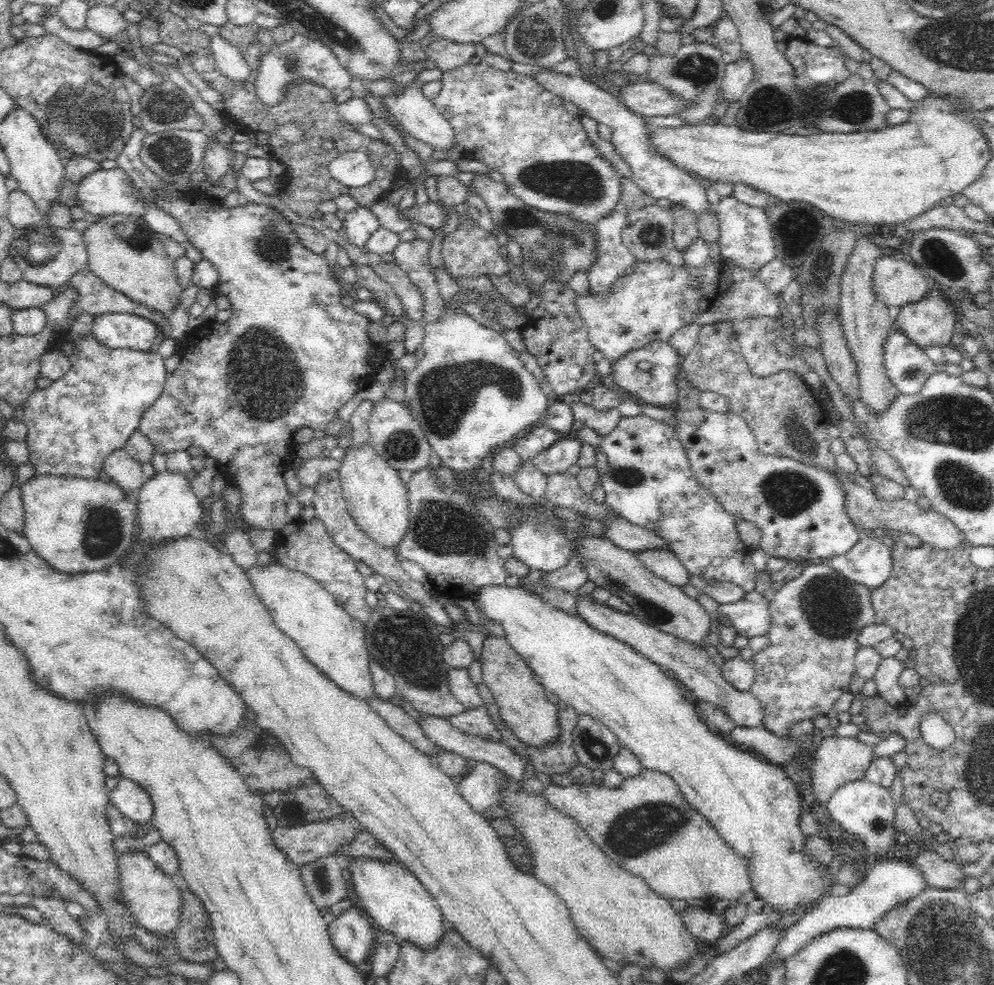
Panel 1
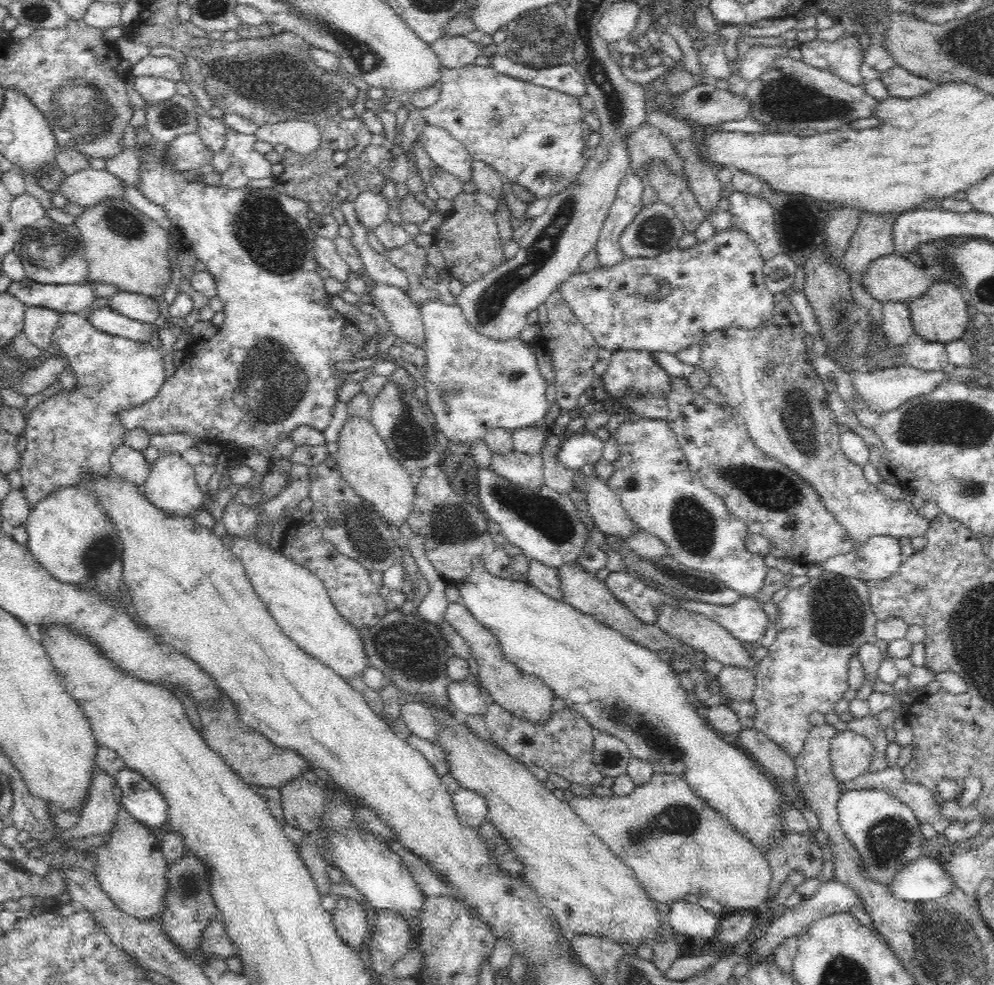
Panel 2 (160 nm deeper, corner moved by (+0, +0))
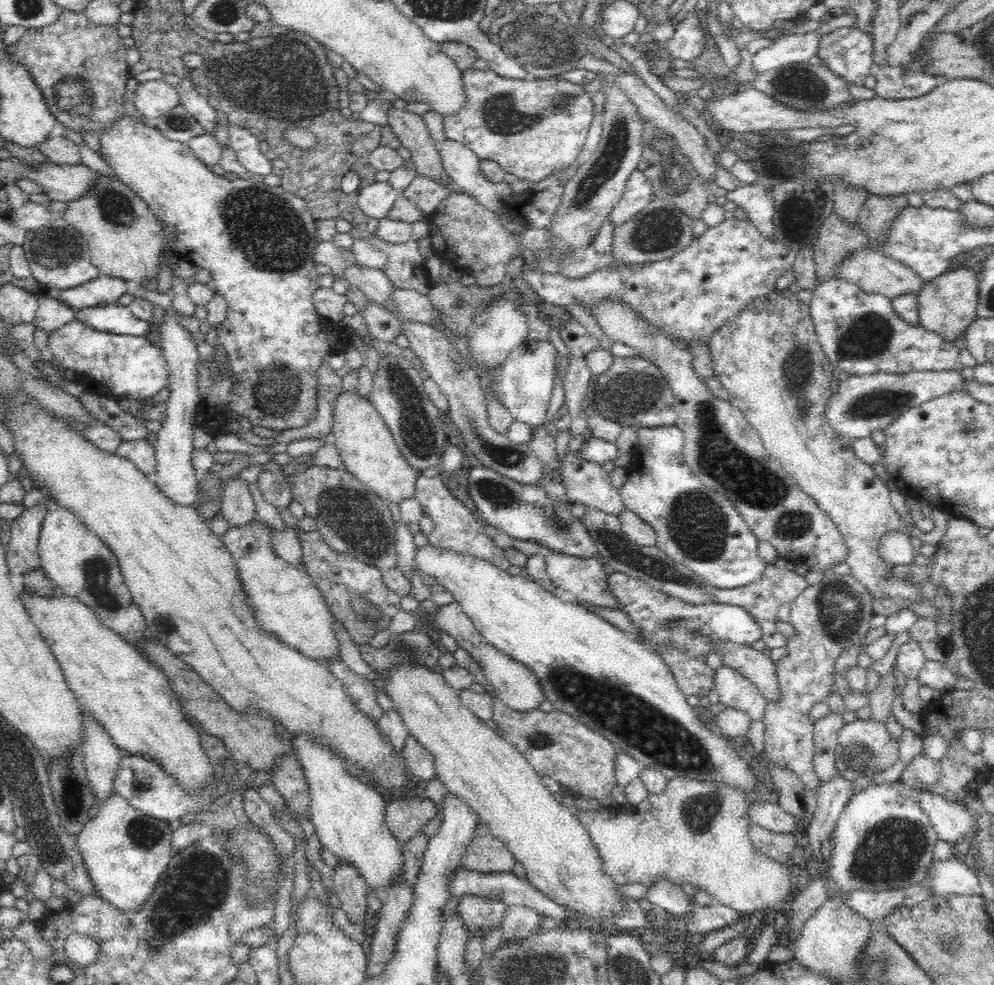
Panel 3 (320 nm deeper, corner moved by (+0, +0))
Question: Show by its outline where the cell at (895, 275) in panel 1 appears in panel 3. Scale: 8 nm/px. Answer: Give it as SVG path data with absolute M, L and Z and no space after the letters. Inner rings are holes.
M868 246L854 250L850 256L846 256L838 268L836 268L838 277L855 284L861 291L882 294L888 298L895 299L904 294L916 293L924 282L918 275L906 264L897 260L892 260L888 256L884 256L876 249L870 249Z

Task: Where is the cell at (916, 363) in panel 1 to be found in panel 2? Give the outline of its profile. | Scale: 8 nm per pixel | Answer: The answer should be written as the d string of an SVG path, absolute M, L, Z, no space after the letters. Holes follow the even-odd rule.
M889 302L883 306L882 329L893 346L902 346L915 333L908 302Z

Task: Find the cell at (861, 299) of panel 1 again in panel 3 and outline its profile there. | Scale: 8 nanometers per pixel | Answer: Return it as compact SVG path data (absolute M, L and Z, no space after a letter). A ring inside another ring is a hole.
M902 192L898 196L879 196L879 194L869 194L862 205L857 217L860 227L868 235L867 246L875 249L876 244L883 240L887 232L889 223L900 214L902 208L908 206L908 193Z

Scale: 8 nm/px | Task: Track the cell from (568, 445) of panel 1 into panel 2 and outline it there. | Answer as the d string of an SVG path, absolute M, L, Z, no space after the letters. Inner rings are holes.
M587 432L583 435L574 434L564 437L561 450L555 455L566 465L566 468L576 471L585 464L597 463L603 458L603 450L604 441L595 433Z

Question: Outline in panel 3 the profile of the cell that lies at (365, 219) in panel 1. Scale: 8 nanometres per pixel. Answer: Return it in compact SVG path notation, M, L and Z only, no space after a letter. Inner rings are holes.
M388 181L375 182L360 191L357 201L366 217L383 220L388 215L387 210L400 195L401 192L392 188Z

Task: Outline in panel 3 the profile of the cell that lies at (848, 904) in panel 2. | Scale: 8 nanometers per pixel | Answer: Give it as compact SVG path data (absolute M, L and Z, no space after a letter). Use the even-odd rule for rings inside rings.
M905 889L890 891L859 890L850 893L845 900L850 911L867 920L883 919L903 904L907 897Z

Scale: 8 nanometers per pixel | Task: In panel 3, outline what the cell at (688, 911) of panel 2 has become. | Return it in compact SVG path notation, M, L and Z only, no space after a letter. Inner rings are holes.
M658 876L650 886L648 886L647 895L648 900L654 906L664 908L666 912L670 912L672 916L678 918L689 918L690 915L690 897L680 887L679 884Z

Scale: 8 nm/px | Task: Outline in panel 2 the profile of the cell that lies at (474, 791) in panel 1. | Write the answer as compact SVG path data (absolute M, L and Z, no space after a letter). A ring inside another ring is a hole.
M460 787L451 797L452 809L460 819L460 825L478 830L479 826L487 820L486 799L480 793Z

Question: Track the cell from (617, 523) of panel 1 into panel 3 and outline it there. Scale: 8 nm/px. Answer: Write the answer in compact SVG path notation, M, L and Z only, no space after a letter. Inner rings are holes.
M568 451L561 473L567 497L572 503L585 504L617 517L622 512L624 503L619 490L611 483L610 472L602 464Z

